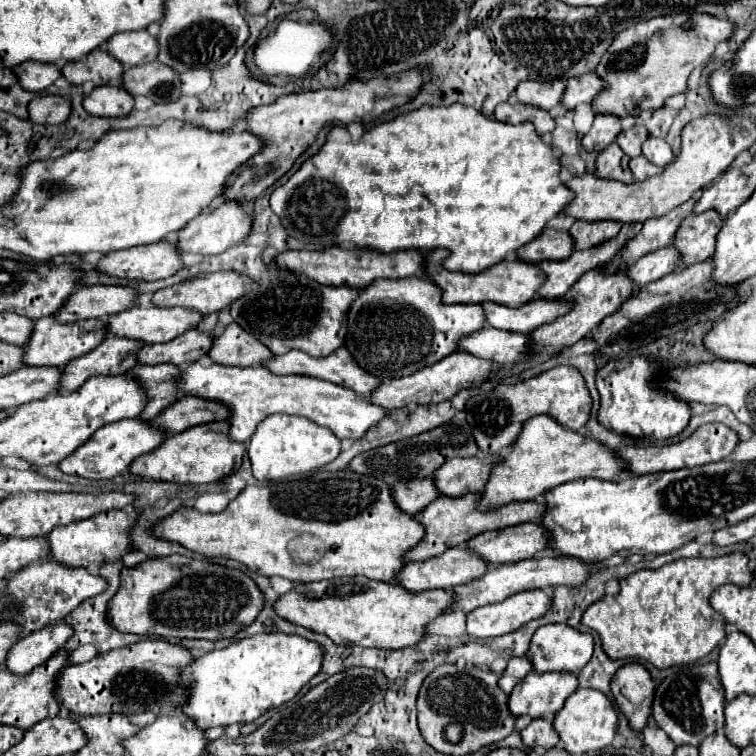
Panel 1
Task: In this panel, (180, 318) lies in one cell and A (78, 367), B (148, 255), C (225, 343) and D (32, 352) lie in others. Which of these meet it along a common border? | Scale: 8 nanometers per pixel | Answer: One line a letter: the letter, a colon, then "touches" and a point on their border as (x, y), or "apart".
A: touches (126, 338)
B: apart
C: apart
D: touches (104, 328)

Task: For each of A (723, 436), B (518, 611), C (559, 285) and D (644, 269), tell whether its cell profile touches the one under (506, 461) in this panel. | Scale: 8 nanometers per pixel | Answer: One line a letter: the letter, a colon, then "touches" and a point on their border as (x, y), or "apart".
A: touches (620, 459)
B: apart
C: apart
D: apart

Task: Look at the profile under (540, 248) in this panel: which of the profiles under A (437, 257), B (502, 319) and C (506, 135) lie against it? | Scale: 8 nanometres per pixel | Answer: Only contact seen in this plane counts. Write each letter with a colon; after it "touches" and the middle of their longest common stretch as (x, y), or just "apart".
A: touches (525, 261)
B: apart
C: touches (528, 242)

